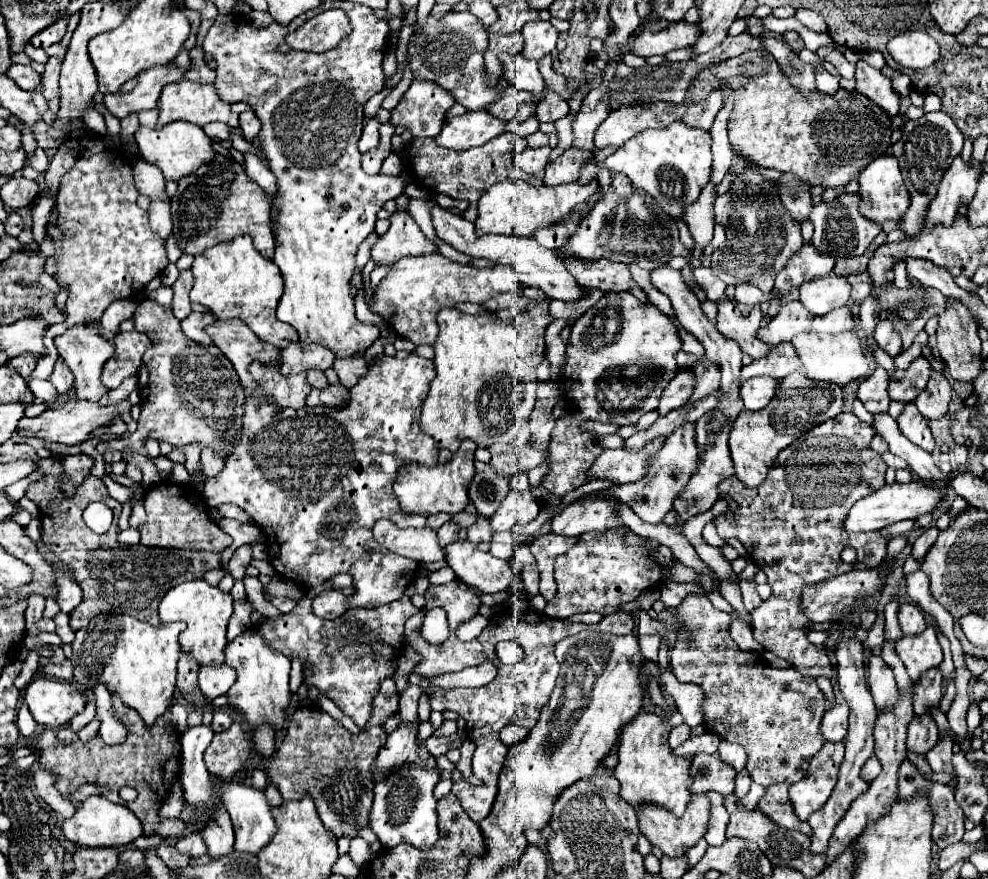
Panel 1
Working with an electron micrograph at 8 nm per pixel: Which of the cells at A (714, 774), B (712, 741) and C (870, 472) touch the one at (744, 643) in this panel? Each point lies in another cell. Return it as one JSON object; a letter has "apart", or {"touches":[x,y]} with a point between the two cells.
{"A":"apart","B":"apart","C":{"touches":[755,637]}}

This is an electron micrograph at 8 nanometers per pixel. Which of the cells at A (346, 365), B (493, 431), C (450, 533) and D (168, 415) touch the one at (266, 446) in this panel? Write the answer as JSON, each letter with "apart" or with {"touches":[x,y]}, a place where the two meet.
{"A":{"touches":[360,378]},"B":{"touches":[422,406]},"C":"apart","D":{"touches":[244,395]}}

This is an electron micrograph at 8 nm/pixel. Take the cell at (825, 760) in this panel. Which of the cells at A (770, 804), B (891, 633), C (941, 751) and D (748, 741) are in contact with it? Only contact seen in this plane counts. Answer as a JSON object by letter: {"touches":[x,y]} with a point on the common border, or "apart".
{"A":{"touches":[793,807]},"B":"apart","C":"apart","D":{"touches":[809,764]}}

